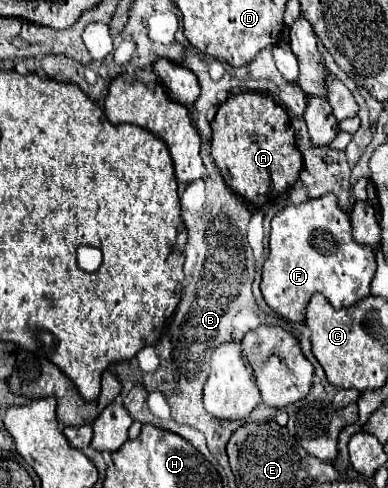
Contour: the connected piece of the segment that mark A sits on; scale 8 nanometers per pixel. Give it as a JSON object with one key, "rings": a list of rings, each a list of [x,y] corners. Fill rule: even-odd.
{"rings":[[[233,94],[227,98],[225,104],[219,106],[213,122],[213,140],[211,140],[211,158],[215,160],[217,168],[221,170],[221,176],[225,178],[225,184],[243,200],[247,200],[253,208],[261,208],[271,198],[281,196],[285,190],[289,190],[297,180],[299,172],[303,168],[301,154],[295,146],[295,132],[291,128],[289,114],[275,104],[265,94]]]}

